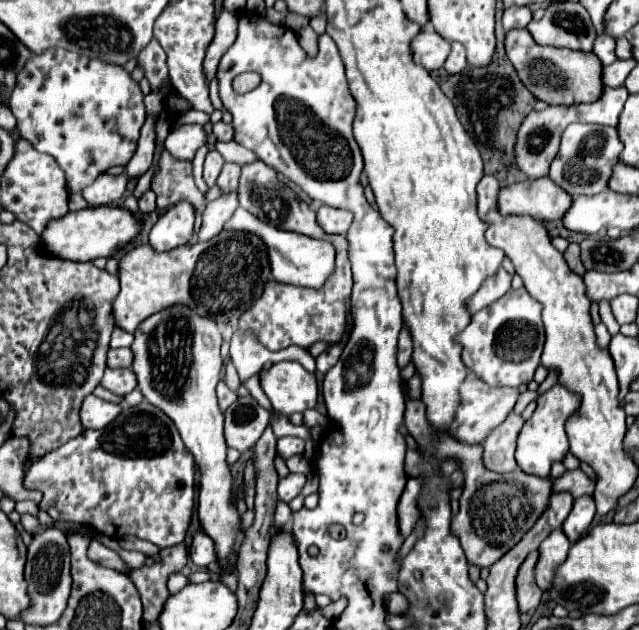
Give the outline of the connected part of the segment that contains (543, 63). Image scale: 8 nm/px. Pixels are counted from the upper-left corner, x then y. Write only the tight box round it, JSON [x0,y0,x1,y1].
[506,29,604,105]

